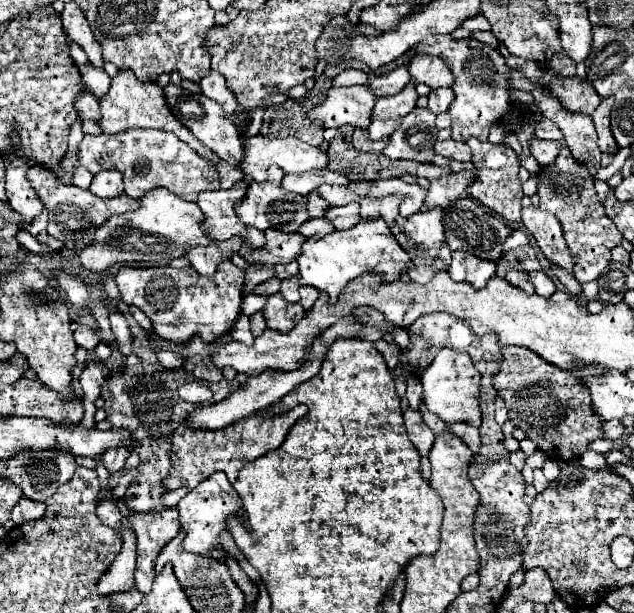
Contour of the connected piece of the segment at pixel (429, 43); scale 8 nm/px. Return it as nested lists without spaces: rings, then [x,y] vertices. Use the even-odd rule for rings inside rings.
[[[436,34],[422,40],[416,46],[416,52],[426,52],[442,58],[450,68],[450,72],[454,74],[454,86],[452,86],[454,100],[448,108],[448,114],[452,116],[452,126],[450,126],[452,140],[466,142],[470,136],[486,140],[492,124],[504,120],[512,110],[512,106],[516,108],[516,104],[510,98],[510,88],[512,88],[510,66],[506,64],[500,50],[472,38],[454,40],[452,36]]]

